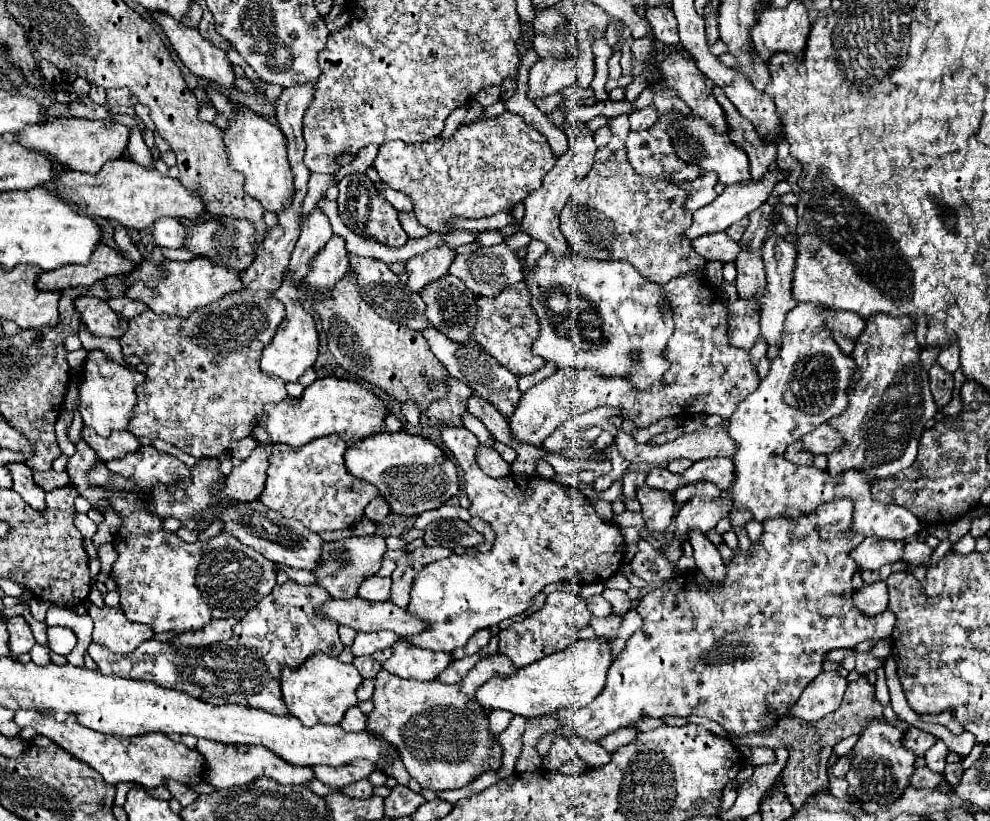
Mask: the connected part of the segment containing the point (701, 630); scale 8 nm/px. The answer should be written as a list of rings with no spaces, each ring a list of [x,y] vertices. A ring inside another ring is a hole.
[[[837,499],[821,505],[811,517],[801,517],[799,521],[785,517],[769,519],[759,545],[751,545],[753,555],[749,559],[741,551],[735,551],[733,563],[727,563],[727,581],[723,587],[711,585],[703,589],[707,579],[695,573],[695,577],[679,575],[645,593],[637,605],[643,625],[627,639],[625,649],[611,663],[601,695],[581,709],[557,709],[553,717],[559,721],[559,729],[553,733],[565,739],[577,735],[597,743],[605,735],[621,727],[631,727],[643,717],[669,715],[713,719],[731,737],[769,733],[769,727],[761,727],[761,715],[765,715],[765,711],[785,711],[789,703],[795,703],[801,691],[821,673],[829,649],[855,647],[865,639],[885,639],[891,637],[895,627],[895,615],[891,611],[865,617],[853,607],[851,577],[859,567],[849,557],[849,551],[857,547],[863,537],[843,537],[849,529],[851,513],[853,501]]]

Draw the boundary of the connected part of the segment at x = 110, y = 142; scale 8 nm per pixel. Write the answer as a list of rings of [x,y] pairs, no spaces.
[[[57,117],[53,121],[43,121],[29,125],[21,129],[21,133],[15,133],[17,143],[21,143],[27,149],[35,149],[39,153],[49,155],[63,167],[69,167],[73,171],[85,171],[85,173],[97,173],[105,161],[119,159],[129,143],[129,127],[105,119],[105,121],[91,121],[91,119],[77,119],[77,117]]]

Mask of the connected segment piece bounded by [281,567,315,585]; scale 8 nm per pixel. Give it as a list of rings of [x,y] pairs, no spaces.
[[[281,567],[281,571],[287,573],[289,579],[295,579],[301,585],[313,585],[315,583],[315,577],[311,571],[293,571],[291,567]]]

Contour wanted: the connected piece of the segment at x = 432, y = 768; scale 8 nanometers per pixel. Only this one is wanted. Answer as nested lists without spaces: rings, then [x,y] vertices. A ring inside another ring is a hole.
[[[491,655],[491,657],[483,657],[469,673],[465,679],[461,679],[461,683],[455,685],[445,685],[437,679],[433,681],[413,681],[413,679],[401,679],[397,675],[387,673],[385,669],[381,669],[375,677],[377,685],[375,685],[375,693],[373,693],[373,703],[375,709],[371,711],[371,715],[367,717],[367,729],[369,731],[379,731],[389,743],[393,743],[399,753],[401,753],[401,761],[407,767],[409,775],[423,787],[429,789],[433,793],[439,791],[447,791],[447,789],[459,789],[465,787],[467,783],[471,783],[479,773],[489,771],[489,769],[499,769],[501,767],[501,747],[497,741],[491,739],[489,735],[489,721],[487,721],[487,713],[485,717],[475,715],[473,711],[469,711],[465,707],[465,703],[469,699],[475,699],[475,691],[479,685],[483,685],[489,677],[497,675],[511,675],[515,671],[515,665],[511,663],[509,657],[505,655]]]

